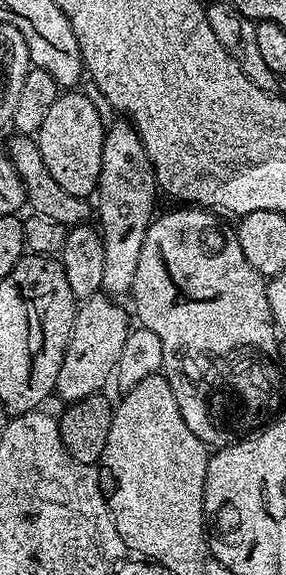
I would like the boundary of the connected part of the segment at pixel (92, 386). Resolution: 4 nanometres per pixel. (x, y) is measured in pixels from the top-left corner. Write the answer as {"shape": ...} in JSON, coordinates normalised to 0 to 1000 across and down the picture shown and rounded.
{"shape":[[[353,510],[322,513],[269,532],[259,572],[224,609],[217,642],[203,642],[192,685],[224,692],[227,703],[266,701],[318,687],[360,682],[364,671],[395,657],[413,621],[427,621],[427,600],[455,574],[448,548],[416,534],[416,525]]]}

